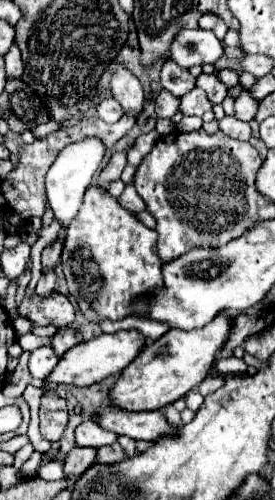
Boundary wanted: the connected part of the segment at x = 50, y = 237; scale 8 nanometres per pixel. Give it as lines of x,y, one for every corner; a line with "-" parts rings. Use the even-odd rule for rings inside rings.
54,219
49,227
41,229
37,242
31,247
32,278
25,290
25,295
28,297
33,296
36,285
42,274
41,253
47,245
56,239
60,229
61,225

